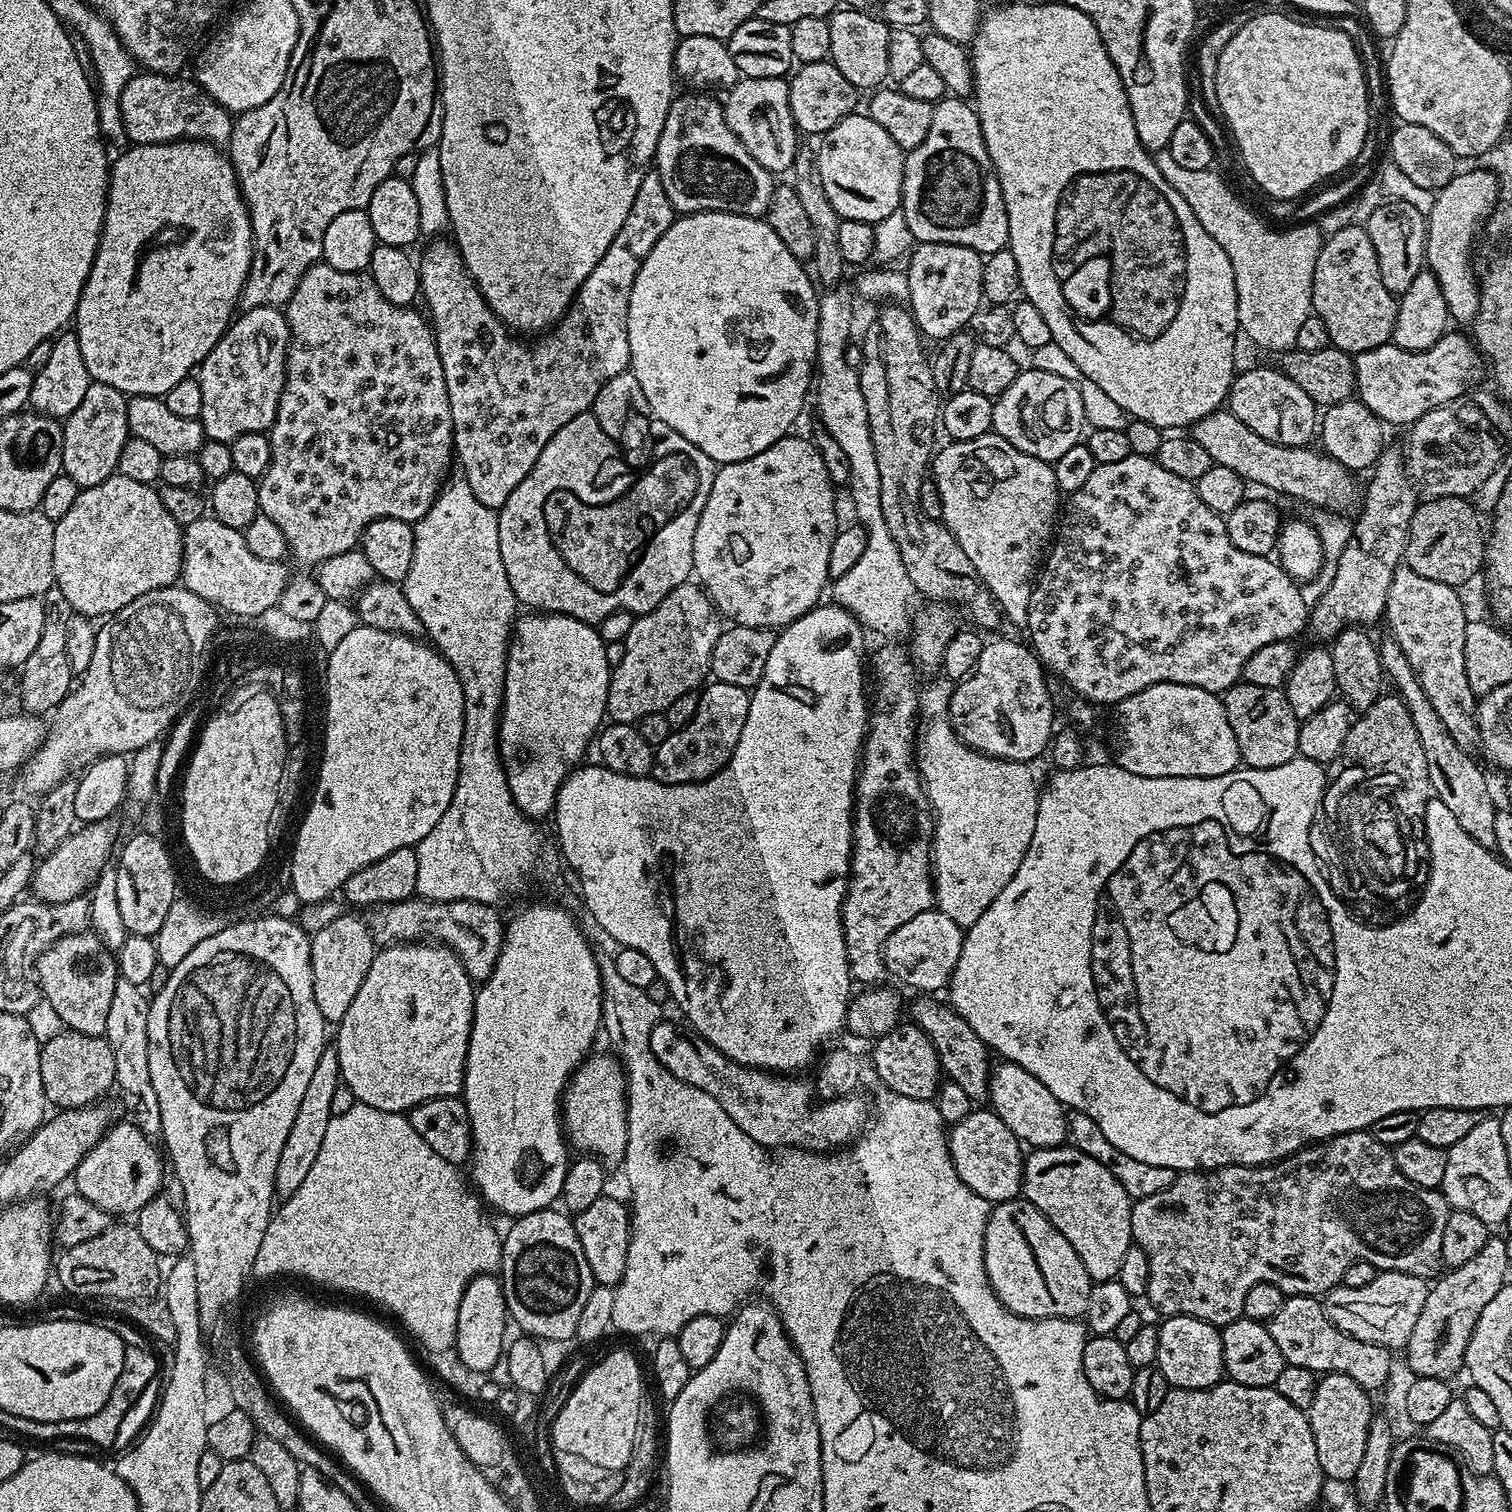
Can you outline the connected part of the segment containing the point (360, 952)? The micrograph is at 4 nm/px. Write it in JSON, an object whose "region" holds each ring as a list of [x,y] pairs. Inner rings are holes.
{"region":[[[341,914],[322,930],[311,937],[312,941],[312,985],[314,986],[314,1002],[318,1002],[318,1010],[325,1021],[338,1022],[350,1010],[350,1002],[354,1002],[354,994],[366,982],[366,970],[370,970],[370,962],[375,958],[378,945],[372,939],[367,923],[356,916]]]}

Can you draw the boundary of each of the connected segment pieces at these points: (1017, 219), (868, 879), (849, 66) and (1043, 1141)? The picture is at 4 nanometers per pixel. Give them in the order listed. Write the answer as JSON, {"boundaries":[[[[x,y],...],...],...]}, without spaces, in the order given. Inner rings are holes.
{"boundaries":[[[[1056,2],[1056,4],[1004,4],[1001,8],[994,9],[993,12],[985,11],[983,13],[970,41],[970,59],[972,61],[974,107],[980,119],[982,138],[986,142],[990,162],[994,166],[996,177],[1000,183],[1002,202],[1006,206],[1008,247],[1014,254],[1014,262],[1018,262],[1020,291],[1023,299],[1034,302],[1035,308],[1042,314],[1042,318],[1049,326],[1052,342],[1060,346],[1063,353],[1078,366],[1084,380],[1094,382],[1102,390],[1102,394],[1112,398],[1129,417],[1150,422],[1161,430],[1184,430],[1195,424],[1197,420],[1206,418],[1206,414],[1217,411],[1228,399],[1228,388],[1232,384],[1232,377],[1238,368],[1236,365],[1236,336],[1238,337],[1240,332],[1240,323],[1238,322],[1238,294],[1234,282],[1234,266],[1230,266],[1230,258],[1226,258],[1226,250],[1222,250],[1222,246],[1218,246],[1218,242],[1214,242],[1214,238],[1210,238],[1210,234],[1206,234],[1206,230],[1202,230],[1202,222],[1198,222],[1198,218],[1194,218],[1194,210],[1190,210],[1186,198],[1182,198],[1182,194],[1178,194],[1178,190],[1174,190],[1174,186],[1170,186],[1170,182],[1166,182],[1166,178],[1162,178],[1162,170],[1158,170],[1155,155],[1142,146],[1142,142],[1138,138],[1138,130],[1134,130],[1134,118],[1128,105],[1126,90],[1122,86],[1122,78],[1098,34],[1098,26],[1094,26],[1094,22],[1090,22],[1090,18],[1086,14],[1082,14],[1082,10],[1074,10],[1074,6],[1066,6],[1062,2]]],[[[884,648],[876,664],[876,693],[870,696],[868,735],[856,773],[856,798],[852,814],[852,874],[848,878],[848,892],[840,909],[844,923],[844,937],[848,951],[848,969],[853,981],[860,986],[880,986],[889,979],[884,964],[884,943],[902,922],[910,922],[923,912],[934,908],[934,876],[932,866],[932,838],[934,813],[928,802],[914,763],[914,745],[918,735],[918,687],[912,681],[912,668],[896,648]]],[[[841,7],[839,10],[827,17],[830,26],[830,63],[858,90],[876,90],[888,80],[888,71],[890,70],[890,58],[887,57],[890,50],[890,34],[892,29],[879,15],[873,14],[868,10],[858,8]]],[[[1000,1062],[992,1069],[992,1076],[988,1080],[988,1100],[991,1111],[996,1113],[1006,1126],[1029,1149],[1034,1148],[1059,1148],[1068,1140],[1068,1118],[1064,1105],[1034,1078],[1022,1066]]]]}

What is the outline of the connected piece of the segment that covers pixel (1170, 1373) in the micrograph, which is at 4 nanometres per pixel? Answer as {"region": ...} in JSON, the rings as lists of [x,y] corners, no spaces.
{"region":[[[1169,1316],[1158,1328],[1155,1367],[1172,1388],[1212,1388],[1221,1383],[1224,1371],[1221,1329],[1193,1316]]]}

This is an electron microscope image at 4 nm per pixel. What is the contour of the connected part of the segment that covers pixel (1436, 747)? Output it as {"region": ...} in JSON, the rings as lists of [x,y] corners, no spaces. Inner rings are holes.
{"region":[[[1390,636],[1385,637],[1385,641],[1382,640],[1378,647],[1384,673],[1390,682],[1391,680],[1394,682],[1397,695],[1410,710],[1414,728],[1421,739],[1422,750],[1425,751],[1427,772],[1430,774],[1429,787],[1437,799],[1446,802],[1446,807],[1453,812],[1454,818],[1458,818],[1462,830],[1466,830],[1466,834],[1470,834],[1470,838],[1474,838],[1474,842],[1478,842],[1478,846],[1495,849],[1494,814],[1498,810],[1498,804],[1492,801],[1487,778],[1481,768],[1469,757],[1471,755],[1458,746],[1446,726],[1443,725],[1442,718],[1435,713],[1434,706],[1431,705],[1426,692],[1422,690],[1421,683],[1418,682],[1409,659],[1406,658],[1406,654],[1403,654],[1402,648],[1398,646],[1396,640]]]}

